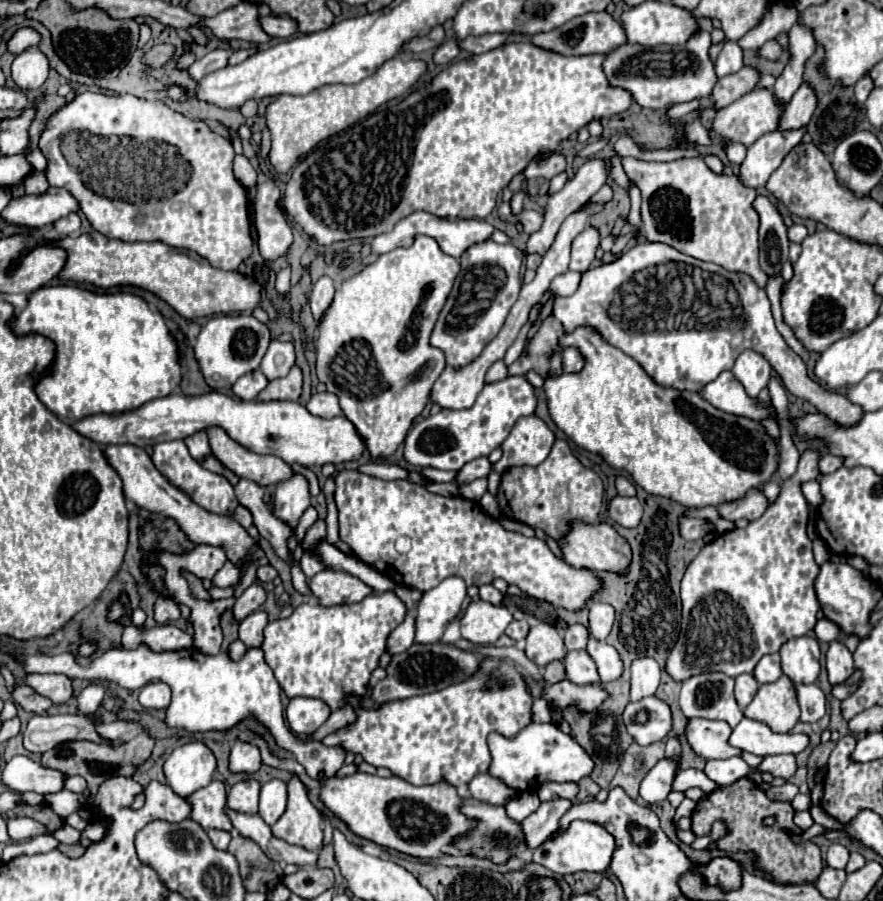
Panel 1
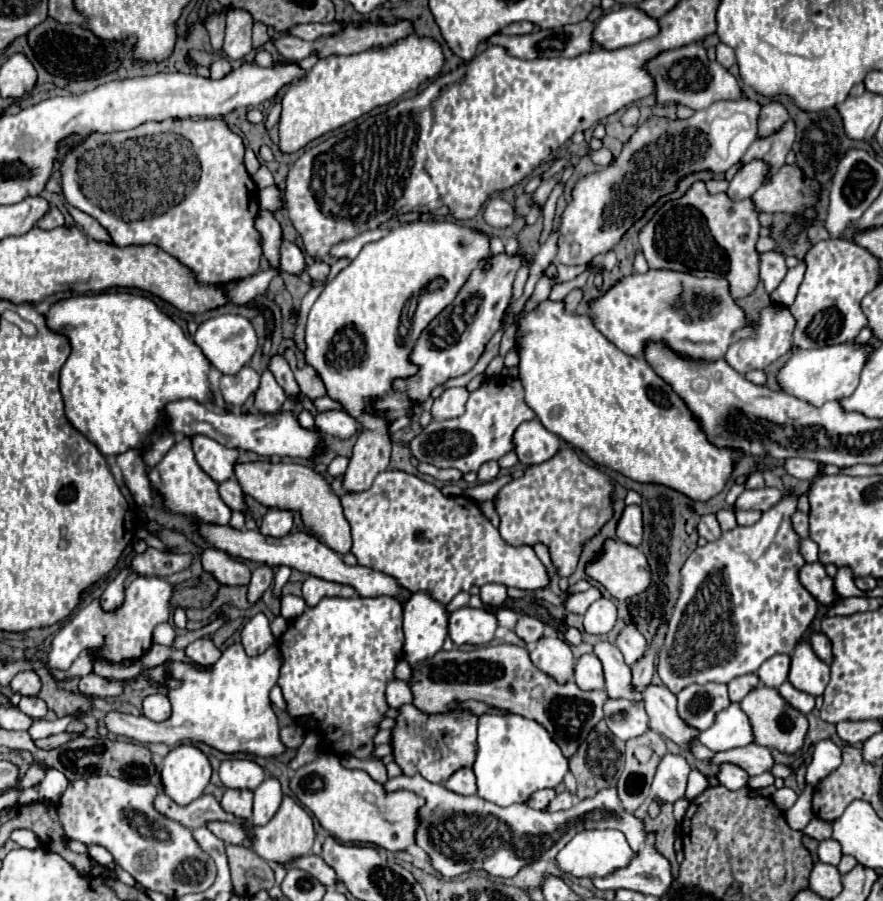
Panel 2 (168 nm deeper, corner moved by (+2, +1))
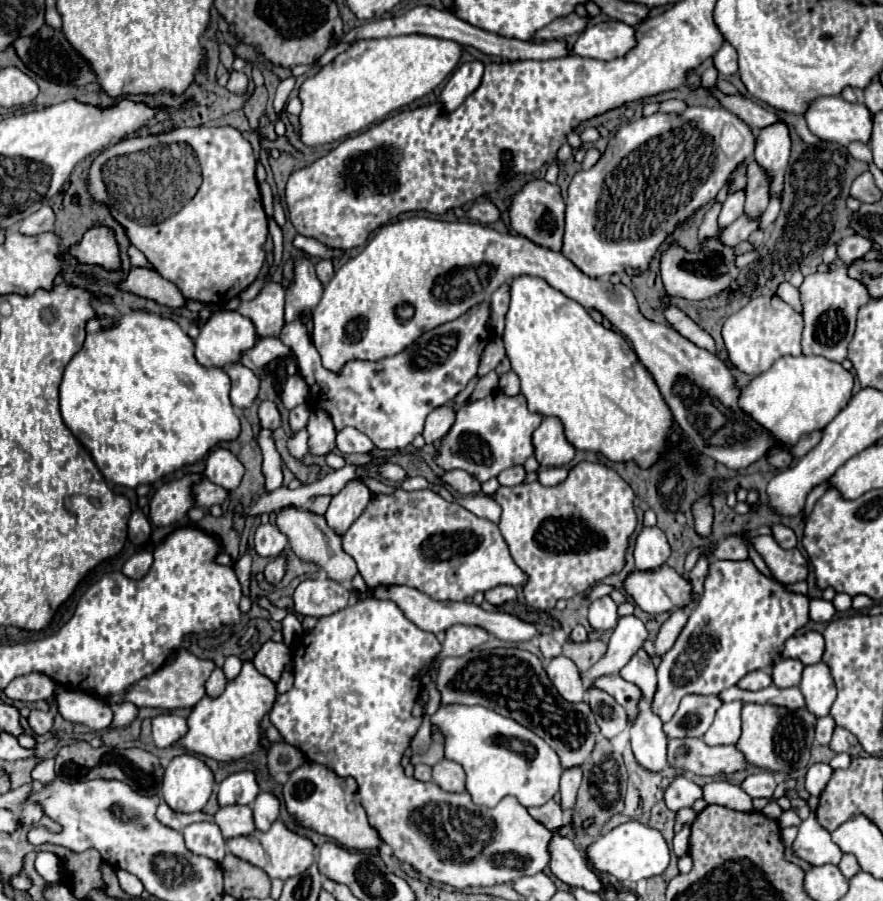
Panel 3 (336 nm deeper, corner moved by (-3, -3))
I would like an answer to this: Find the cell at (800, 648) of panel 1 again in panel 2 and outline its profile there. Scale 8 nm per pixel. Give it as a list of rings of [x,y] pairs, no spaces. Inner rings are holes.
[[[800,642],[792,652],[790,662],[790,674],[788,680],[794,688],[808,692],[812,696],[820,696],[824,688],[828,686],[830,670],[828,664],[824,664],[820,658],[816,658],[812,646],[808,642]]]

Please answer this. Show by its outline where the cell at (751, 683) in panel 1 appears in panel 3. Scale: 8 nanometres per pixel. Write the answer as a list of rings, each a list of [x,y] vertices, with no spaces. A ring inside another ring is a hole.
[[[753,670],[753,672],[745,674],[745,678],[741,678],[737,686],[743,688],[743,690],[753,690],[755,692],[755,690],[763,690],[771,684],[773,684],[773,678],[767,670]]]

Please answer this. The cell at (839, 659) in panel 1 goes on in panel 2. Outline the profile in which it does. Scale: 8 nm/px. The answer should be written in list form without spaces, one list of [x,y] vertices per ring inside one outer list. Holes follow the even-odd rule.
[[[812,634],[810,644],[822,662],[832,664],[832,642],[828,642],[828,638],[824,638],[824,634]]]

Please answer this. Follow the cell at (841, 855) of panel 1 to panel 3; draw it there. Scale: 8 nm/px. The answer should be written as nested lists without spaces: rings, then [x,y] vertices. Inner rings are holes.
[[[813,812],[807,820],[801,822],[797,838],[793,842],[793,852],[811,866],[839,864],[843,856],[839,846],[831,840],[831,834],[817,822]]]

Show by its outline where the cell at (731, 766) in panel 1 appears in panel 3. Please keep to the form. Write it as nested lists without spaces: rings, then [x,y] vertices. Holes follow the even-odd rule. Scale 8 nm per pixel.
[[[757,772],[745,778],[745,782],[741,784],[741,788],[751,796],[751,798],[771,798],[775,788],[777,788],[777,780],[771,772]]]

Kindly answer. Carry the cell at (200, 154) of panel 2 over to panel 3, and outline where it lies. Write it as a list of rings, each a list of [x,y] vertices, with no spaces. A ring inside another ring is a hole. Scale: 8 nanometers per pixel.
[[[199,126],[199,128],[177,128],[171,130],[167,134],[159,134],[159,136],[143,136],[143,138],[131,138],[131,140],[123,140],[111,148],[107,148],[105,152],[101,152],[89,172],[89,186],[91,186],[91,194],[95,200],[109,204],[111,214],[127,228],[127,234],[133,242],[133,246],[137,246],[147,258],[149,262],[155,266],[155,270],[169,282],[173,282],[181,294],[187,300],[199,300],[203,304],[225,304],[231,298],[239,296],[261,272],[261,266],[265,262],[265,250],[263,244],[267,240],[267,216],[261,208],[261,196],[257,192],[257,180],[255,180],[255,156],[253,156],[253,148],[251,144],[241,136],[239,130],[235,128],[209,128],[209,126]]]

